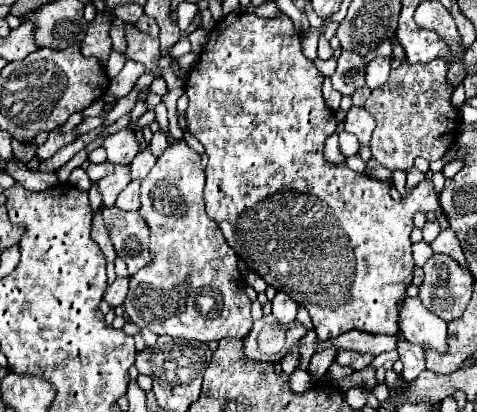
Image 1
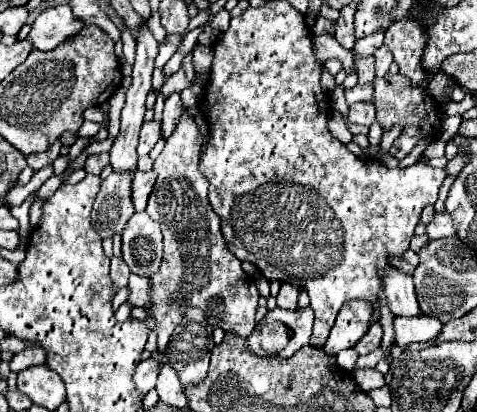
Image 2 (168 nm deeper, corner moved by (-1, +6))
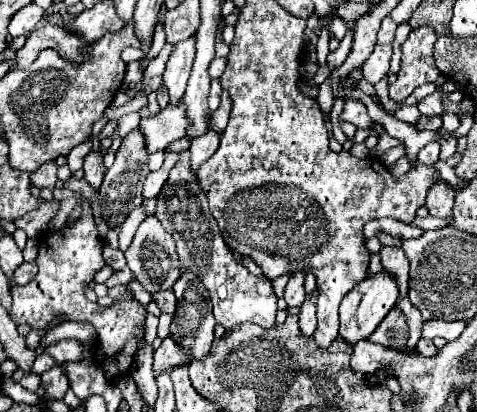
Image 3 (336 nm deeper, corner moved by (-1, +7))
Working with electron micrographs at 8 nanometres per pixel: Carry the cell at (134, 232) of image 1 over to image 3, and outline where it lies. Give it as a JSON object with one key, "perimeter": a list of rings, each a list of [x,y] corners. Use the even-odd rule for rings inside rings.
{"perimeter":[[[154,215],[146,217],[140,223],[132,245],[124,251],[124,257],[128,261],[128,267],[136,275],[136,279],[150,293],[156,293],[162,289],[172,289],[174,281],[178,279],[178,257],[174,253],[174,239],[170,237],[168,231],[164,231],[164,227],[160,225],[160,221]]]}

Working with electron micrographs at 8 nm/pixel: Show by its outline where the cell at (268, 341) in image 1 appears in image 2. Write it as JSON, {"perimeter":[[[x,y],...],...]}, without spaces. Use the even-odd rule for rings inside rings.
{"perimeter":[[[269,310],[256,330],[248,336],[250,350],[258,356],[288,358],[306,346],[312,336],[312,310]]]}

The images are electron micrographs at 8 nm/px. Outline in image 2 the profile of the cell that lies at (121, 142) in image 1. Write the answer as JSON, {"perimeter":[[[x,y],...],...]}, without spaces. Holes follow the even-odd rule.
{"perimeter":[[[150,120],[150,122],[144,122],[142,130],[140,130],[137,154],[138,156],[146,156],[154,146],[156,142],[162,138],[162,124],[156,122],[156,120]]]}

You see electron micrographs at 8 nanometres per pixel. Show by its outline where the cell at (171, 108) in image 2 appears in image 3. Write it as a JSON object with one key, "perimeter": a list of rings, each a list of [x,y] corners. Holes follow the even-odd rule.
{"perimeter":[[[190,37],[186,43],[176,43],[164,71],[164,85],[168,87],[170,105],[178,105],[182,99],[182,93],[186,89],[186,81],[190,77],[190,67],[194,61],[194,37]]]}

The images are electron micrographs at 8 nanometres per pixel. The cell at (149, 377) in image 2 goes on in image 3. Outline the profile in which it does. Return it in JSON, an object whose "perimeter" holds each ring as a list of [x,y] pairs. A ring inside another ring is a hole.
{"perimeter":[[[166,337],[162,341],[162,345],[154,351],[154,363],[152,363],[152,369],[154,369],[154,377],[158,377],[160,373],[164,373],[166,369],[172,369],[174,365],[182,363],[182,361],[190,361],[190,357],[184,355],[184,349],[180,349],[172,337]]]}

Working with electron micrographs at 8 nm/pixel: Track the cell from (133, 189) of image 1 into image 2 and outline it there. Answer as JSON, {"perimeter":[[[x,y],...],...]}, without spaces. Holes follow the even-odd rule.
{"perimeter":[[[136,170],[134,182],[132,182],[132,202],[136,206],[136,212],[146,210],[146,202],[148,202],[148,196],[152,192],[154,182],[156,182],[156,174],[152,170],[150,172]]]}

